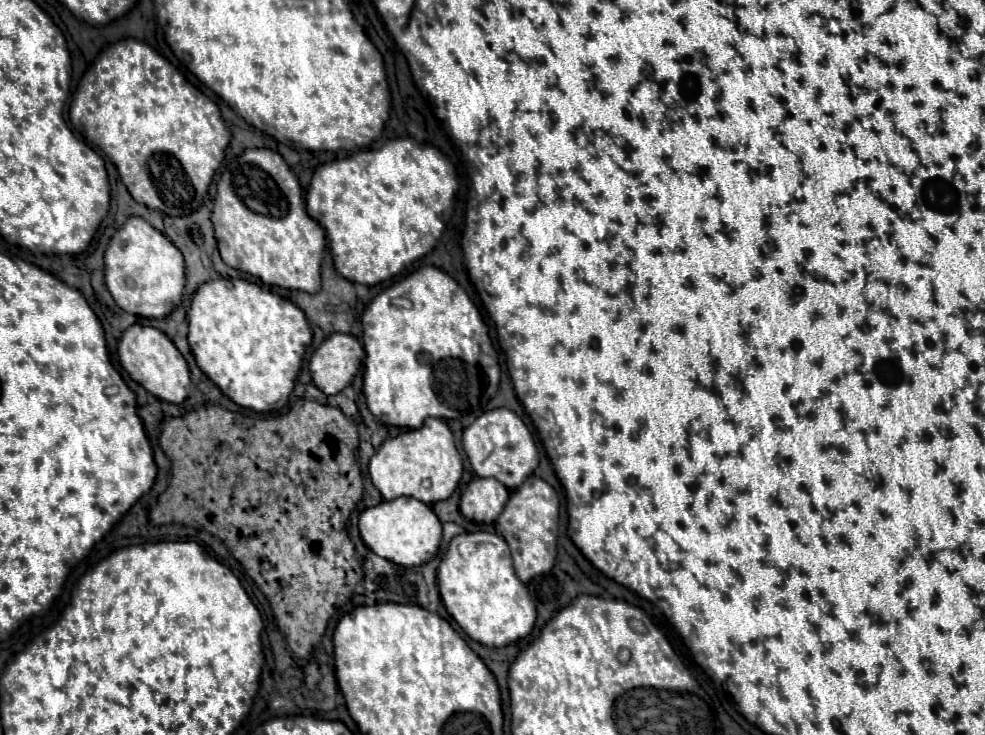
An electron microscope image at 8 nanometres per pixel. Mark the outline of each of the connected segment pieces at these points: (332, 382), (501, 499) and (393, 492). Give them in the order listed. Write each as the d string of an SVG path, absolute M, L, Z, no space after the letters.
M330 334L310 358L310 374L324 394L342 392L364 360L364 348L350 334Z
M474 478L460 500L460 512L474 522L492 524L508 502L508 488L496 478Z
M428 418L424 420L422 428L388 438L372 456L368 470L374 488L384 500L410 496L424 504L434 504L438 500L450 498L450 494L456 490L462 478L462 458L446 422L440 418Z

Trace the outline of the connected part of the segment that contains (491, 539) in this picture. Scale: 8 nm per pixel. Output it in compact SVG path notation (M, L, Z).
M474 532L454 536L438 566L440 598L460 628L476 642L502 648L526 638L536 622L528 588L518 580L508 544L502 536Z

